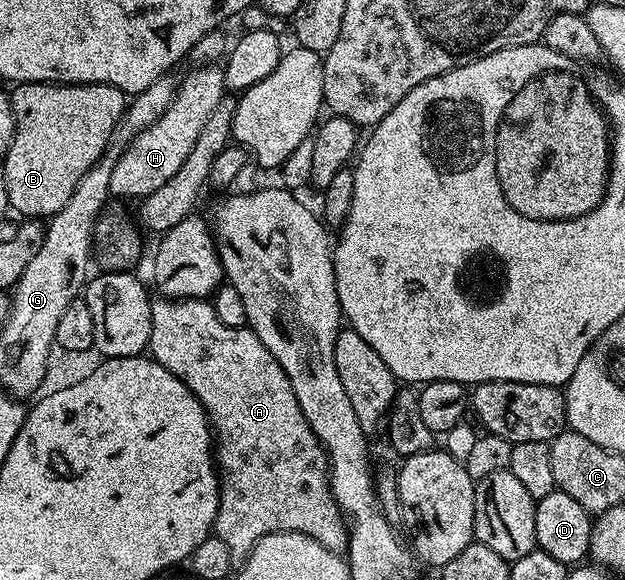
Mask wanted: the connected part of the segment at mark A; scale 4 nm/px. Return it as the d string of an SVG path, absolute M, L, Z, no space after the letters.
M157 297L152 300L153 308L151 309L151 333L149 334L148 354L163 369L175 373L191 393L203 405L205 416L209 419L212 438L215 440L215 470L217 478L221 484L219 497L219 509L217 510L217 520L213 523L213 531L223 541L227 541L227 549L231 549L234 557L248 556L253 550L253 546L262 539L264 535L270 535L272 531L298 531L304 535L310 535L319 545L327 549L341 553L349 546L349 532L347 530L346 520L337 508L337 503L333 500L333 493L329 489L329 456L325 454L325 448L321 446L320 441L315 437L315 433L305 420L305 417L299 409L299 401L295 401L295 393L291 389L291 381L287 381L287 373L283 373L283 365L271 357L271 349L259 341L259 337L248 325L243 327L232 327L223 325L223 321L217 315L212 302L204 299L166 299Z

